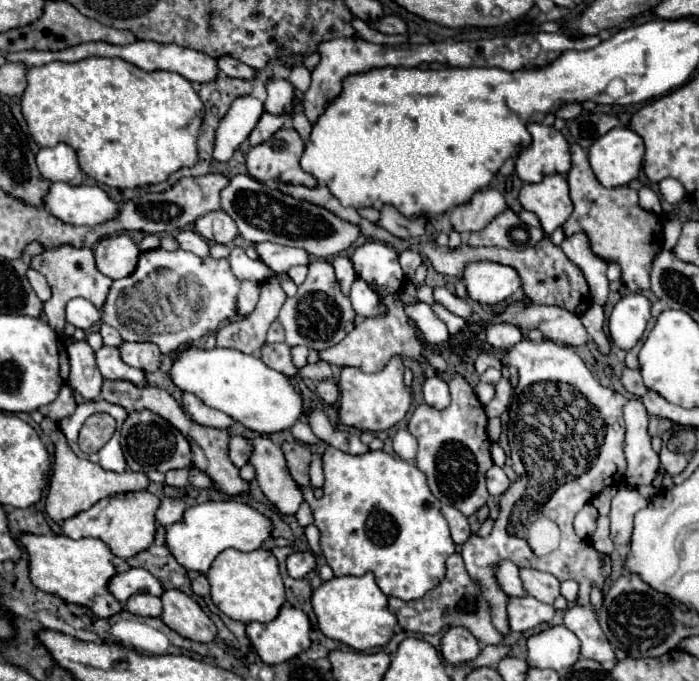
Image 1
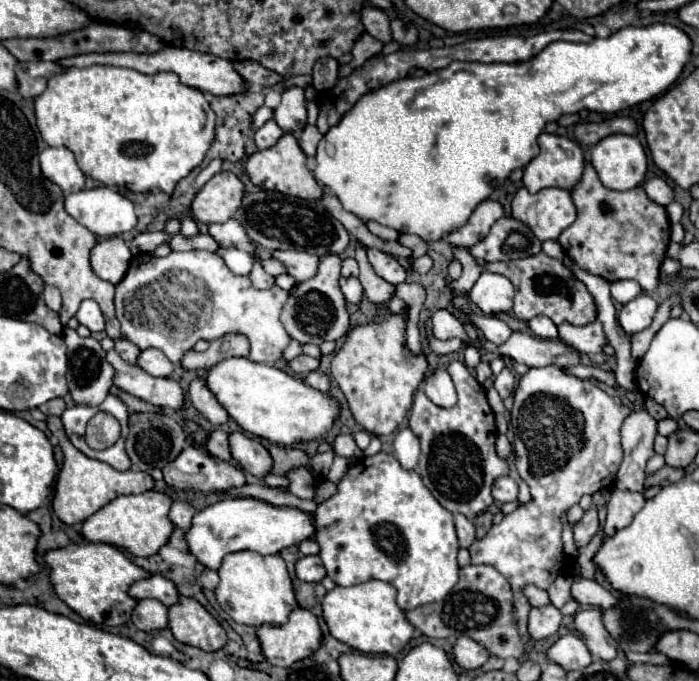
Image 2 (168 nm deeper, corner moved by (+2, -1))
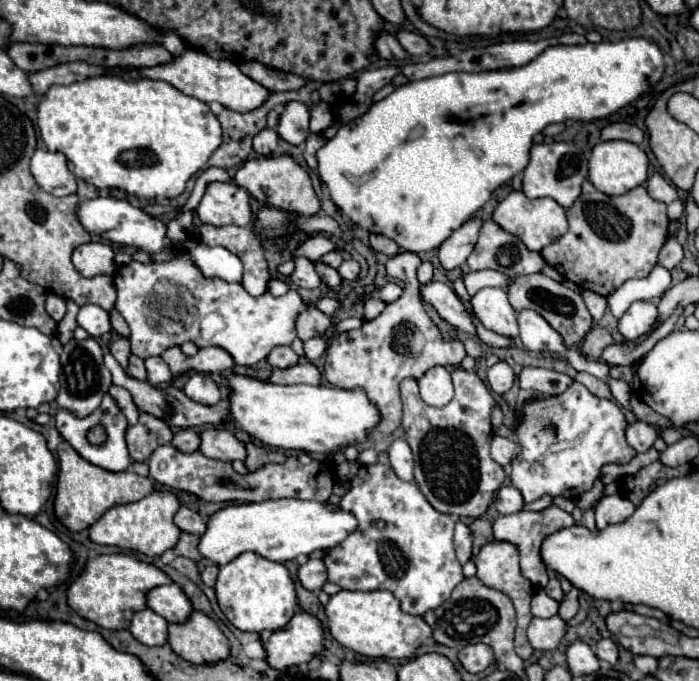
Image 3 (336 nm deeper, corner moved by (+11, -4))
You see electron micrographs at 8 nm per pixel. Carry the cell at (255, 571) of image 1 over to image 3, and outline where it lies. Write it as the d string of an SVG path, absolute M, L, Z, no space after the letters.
M242 552L220 568L216 580L216 598L224 616L244 632L280 630L298 612L294 582L284 564L266 560L254 552Z

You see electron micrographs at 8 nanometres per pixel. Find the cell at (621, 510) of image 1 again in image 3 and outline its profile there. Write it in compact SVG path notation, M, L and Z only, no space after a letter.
M620 494L604 496L596 506L596 526L598 530L604 530L610 524L624 522L632 512L634 512L634 504L628 498Z

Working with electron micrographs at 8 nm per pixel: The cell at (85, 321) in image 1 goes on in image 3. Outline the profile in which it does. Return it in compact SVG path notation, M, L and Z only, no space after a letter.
M84 304L78 312L78 326L82 326L92 338L100 338L110 332L110 316L96 304Z

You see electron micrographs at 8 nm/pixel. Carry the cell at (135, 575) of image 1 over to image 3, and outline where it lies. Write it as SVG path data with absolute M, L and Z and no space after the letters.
M174 582L148 590L146 604L148 608L164 616L168 622L184 622L192 612L190 600L184 596L180 586Z

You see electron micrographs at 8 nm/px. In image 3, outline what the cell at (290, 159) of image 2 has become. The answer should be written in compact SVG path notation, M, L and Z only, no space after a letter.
M282 154L282 156L266 156L266 158L250 158L246 160L236 176L234 176L234 182L242 188L246 188L252 196L262 192L266 198L268 198L268 204L270 206L276 206L276 208L282 208L282 210L290 210L290 212L296 212L300 216L314 216L318 210L320 210L320 200L318 196L314 194L314 188L312 188L312 182L310 182L310 176L308 172L298 166L292 156L288 154Z

